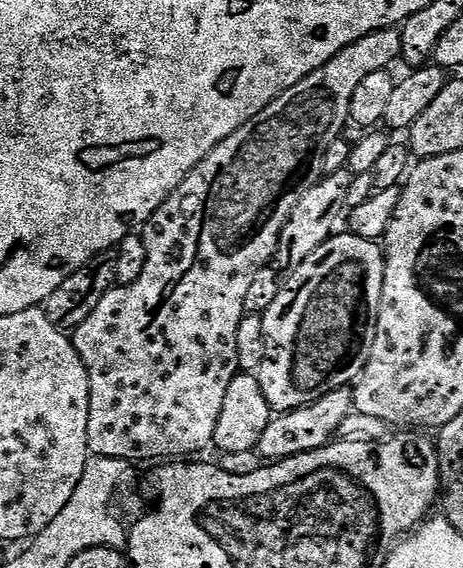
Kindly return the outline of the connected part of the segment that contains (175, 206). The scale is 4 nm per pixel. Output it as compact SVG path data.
M389 27L383 31L373 31L368 37L360 37L352 45L348 45L332 61L328 61L320 69L316 69L304 81L292 85L284 93L280 93L267 107L256 117L252 117L232 137L228 137L221 145L212 152L204 161L200 161L188 173L188 177L179 185L172 194L152 213L152 217L141 228L140 234L144 241L144 249L148 249L148 265L144 265L144 273L132 285L127 287L116 285L106 294L104 301L92 309L92 317L75 327L72 332L74 347L80 353L86 368L90 373L90 417L88 421L88 439L90 449L94 455L103 455L113 459L158 459L154 461L178 461L183 457L194 457L197 451L202 451L213 444L216 433L216 421L220 421L220 409L224 409L224 396L228 394L228 385L240 373L238 366L238 353L236 351L236 329L240 329L242 316L247 314L246 298L248 288L252 281L256 281L256 273L264 269L273 259L280 233L292 217L292 209L296 209L296 201L304 197L308 189L312 189L322 178L324 172L324 157L332 145L332 141L343 138L346 123L351 122L350 106L352 105L352 93L356 93L356 85L369 77L371 73L387 70L390 62L396 60L402 54L402 32Z

